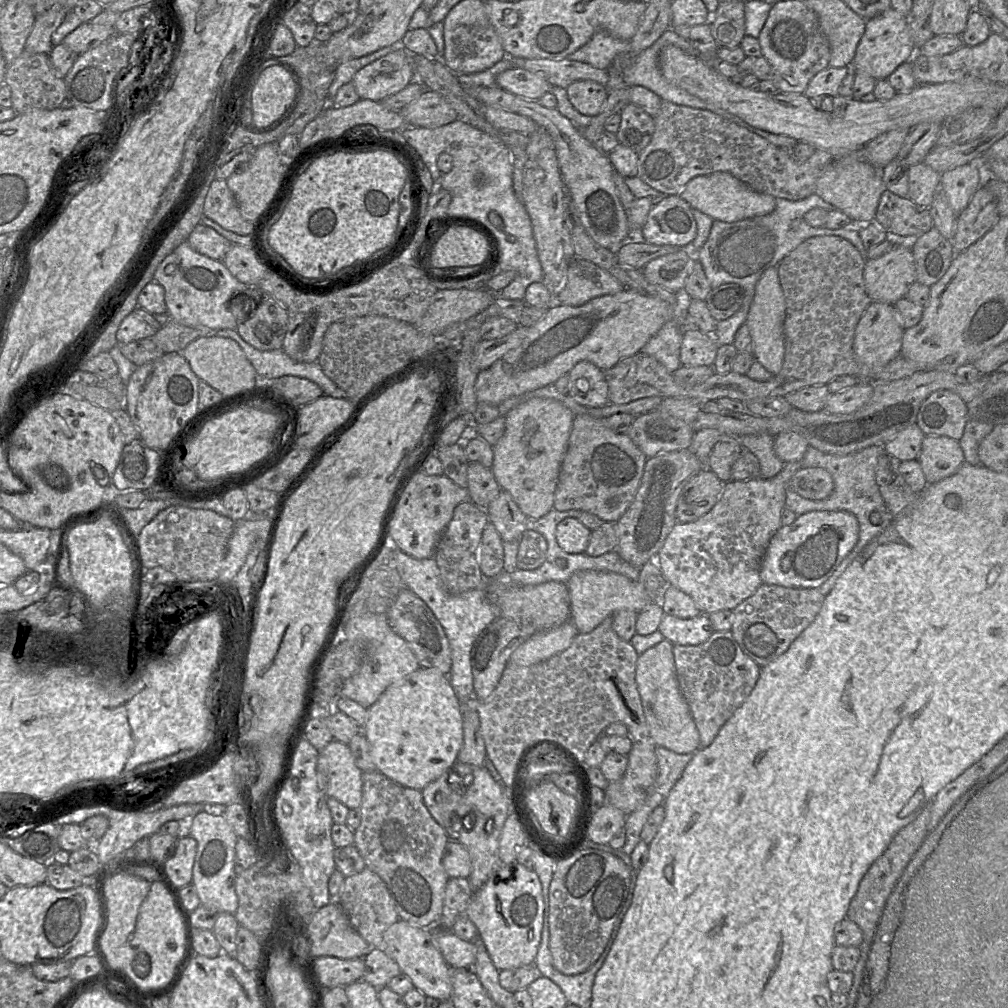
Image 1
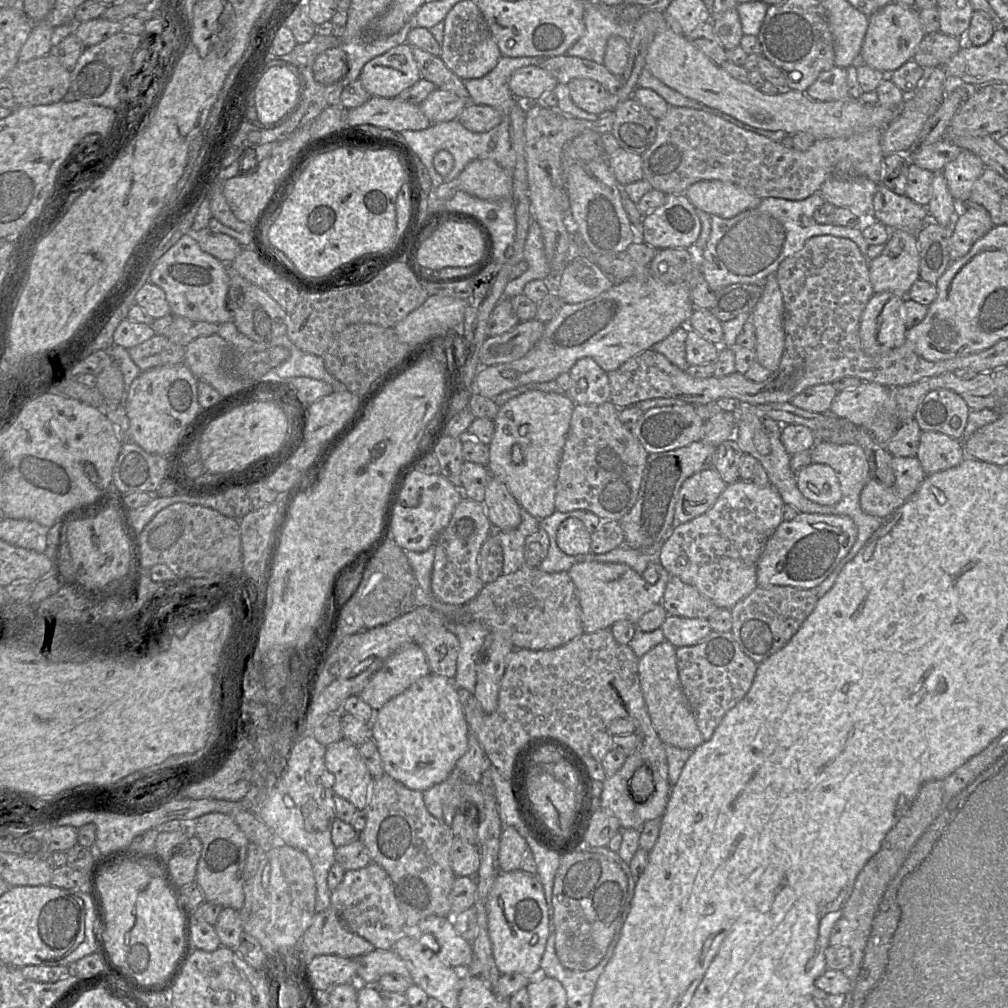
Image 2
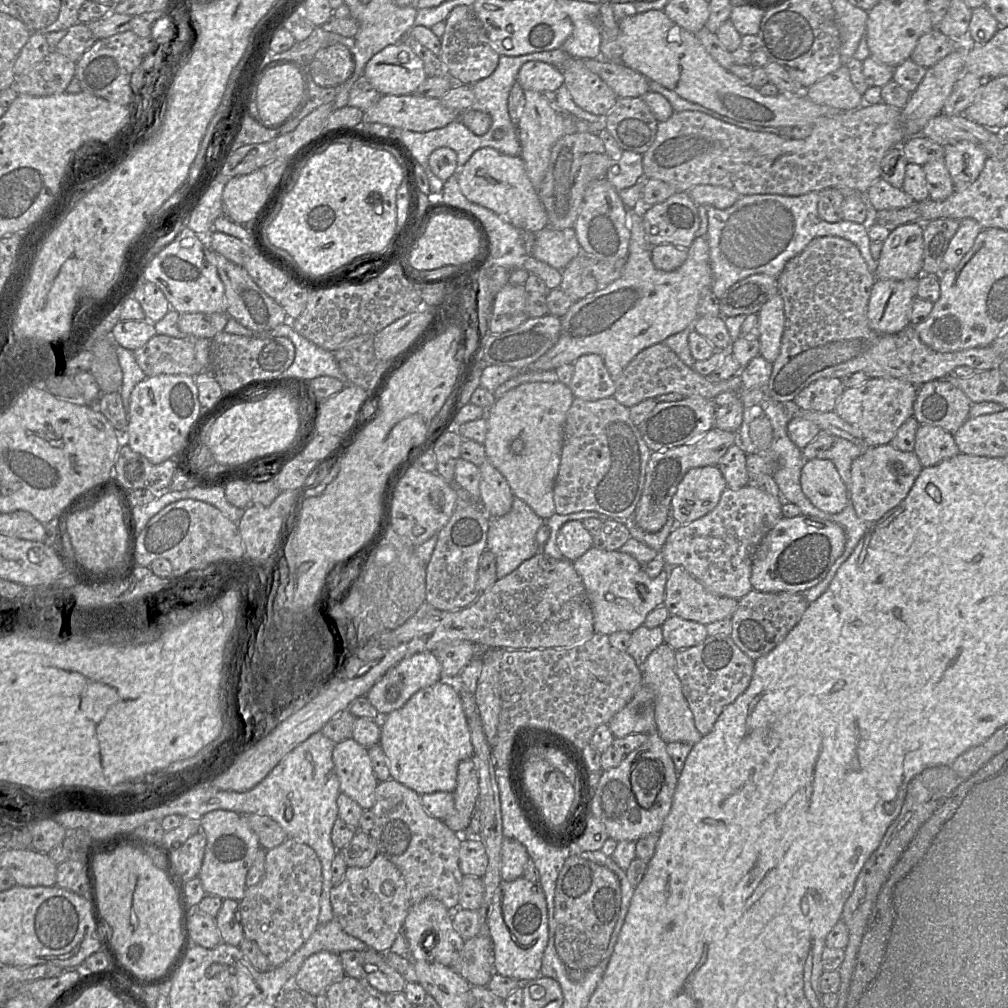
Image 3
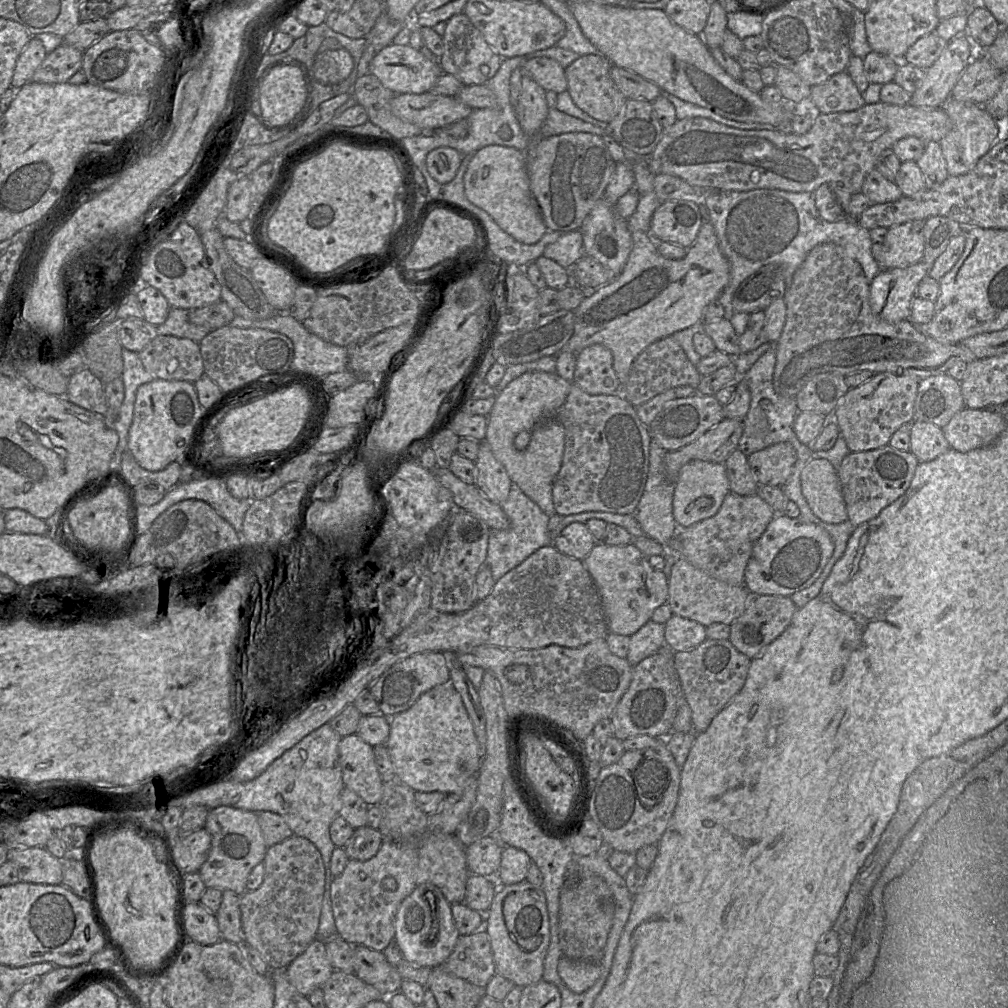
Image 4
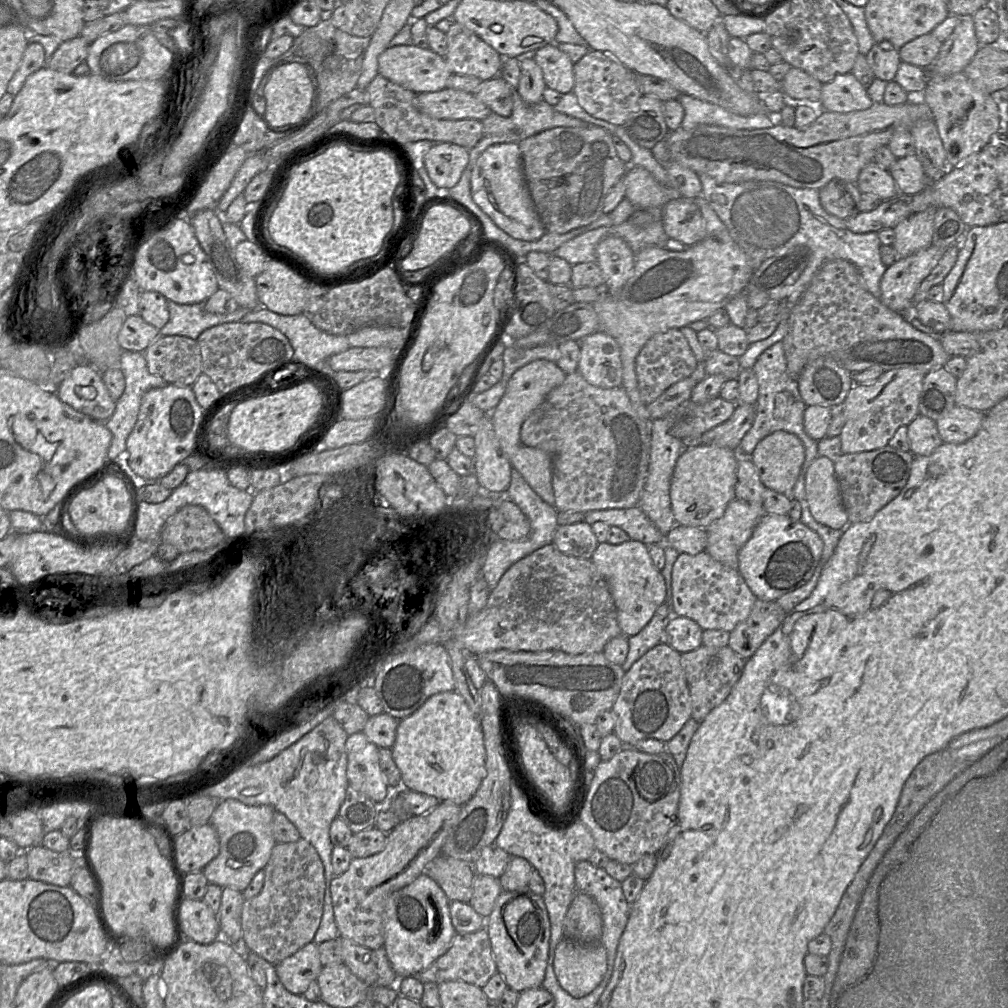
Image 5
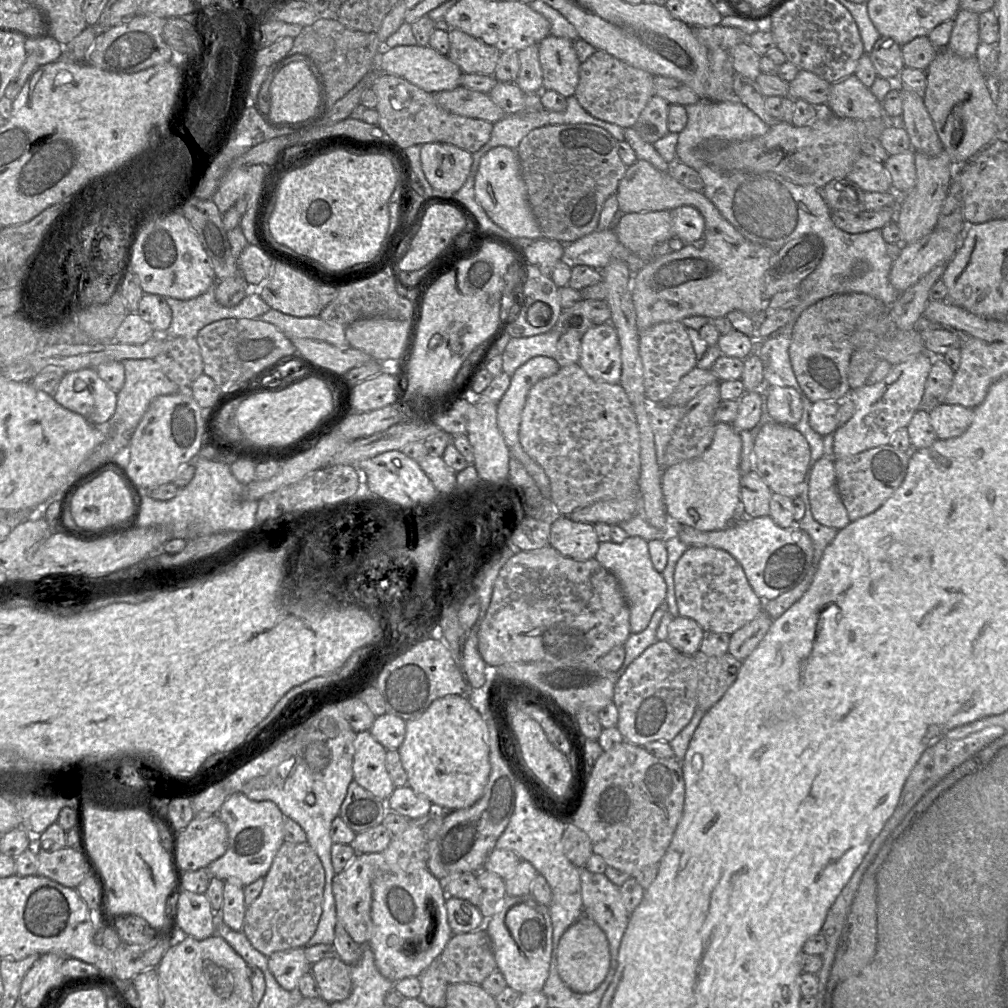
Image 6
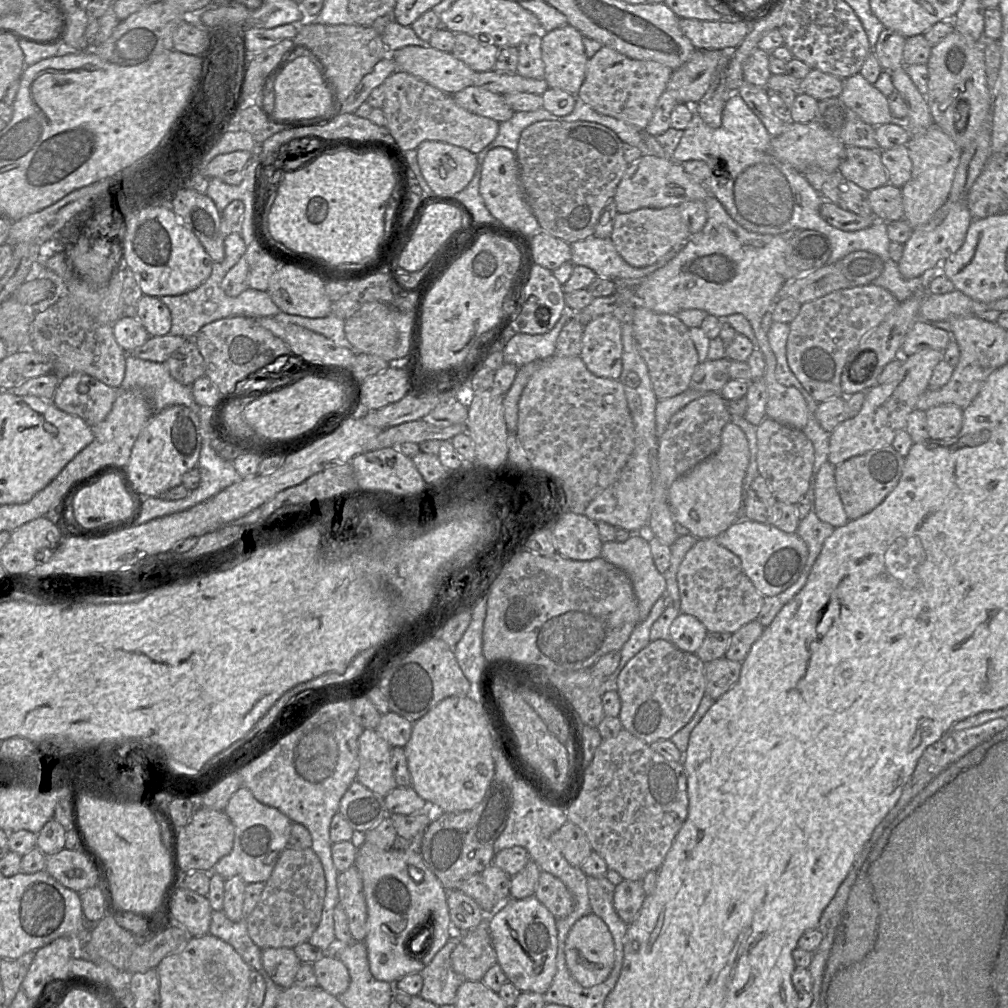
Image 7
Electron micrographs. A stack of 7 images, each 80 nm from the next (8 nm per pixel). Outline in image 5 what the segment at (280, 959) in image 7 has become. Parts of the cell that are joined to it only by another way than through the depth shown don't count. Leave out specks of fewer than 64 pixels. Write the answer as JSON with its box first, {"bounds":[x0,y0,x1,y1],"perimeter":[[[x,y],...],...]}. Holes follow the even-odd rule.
{"bounds":[275,941,322,995],"perimeter":[[[313,941],[275,965],[283,986],[297,995],[303,995],[310,983],[317,979],[322,968],[318,944]]]}

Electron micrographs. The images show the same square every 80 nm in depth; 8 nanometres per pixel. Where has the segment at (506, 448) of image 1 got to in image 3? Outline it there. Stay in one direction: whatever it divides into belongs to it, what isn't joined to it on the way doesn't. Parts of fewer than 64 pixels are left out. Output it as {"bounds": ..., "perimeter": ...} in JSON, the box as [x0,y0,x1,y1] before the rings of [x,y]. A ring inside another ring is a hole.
{"bounds":[483,382,574,520],"perimeter":[[[526,382],[507,391],[487,410],[488,430],[483,443],[487,460],[506,478],[515,497],[522,499],[544,520],[556,513],[553,492],[564,441],[566,416],[574,400],[568,385],[557,382]]]}

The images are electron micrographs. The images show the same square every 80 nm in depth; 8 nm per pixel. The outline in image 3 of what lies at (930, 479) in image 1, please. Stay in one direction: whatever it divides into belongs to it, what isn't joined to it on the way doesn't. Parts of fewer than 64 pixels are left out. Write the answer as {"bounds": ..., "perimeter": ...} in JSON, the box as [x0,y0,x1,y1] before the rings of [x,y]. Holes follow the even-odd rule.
{"bounds":[913,424,959,468],"perimeter":[[[920,424],[915,434],[913,452],[924,468],[955,456],[959,449],[953,434],[939,426]]]}

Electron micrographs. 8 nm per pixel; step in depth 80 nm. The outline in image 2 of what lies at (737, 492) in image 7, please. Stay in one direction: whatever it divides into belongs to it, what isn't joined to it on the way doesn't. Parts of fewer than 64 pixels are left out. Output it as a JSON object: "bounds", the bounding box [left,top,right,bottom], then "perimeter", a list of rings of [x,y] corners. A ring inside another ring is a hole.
{"bounds":[674,468,726,523],"perimeter":[[[715,468],[693,474],[680,488],[674,511],[676,519],[687,523],[704,514],[716,503],[726,486]]]}

